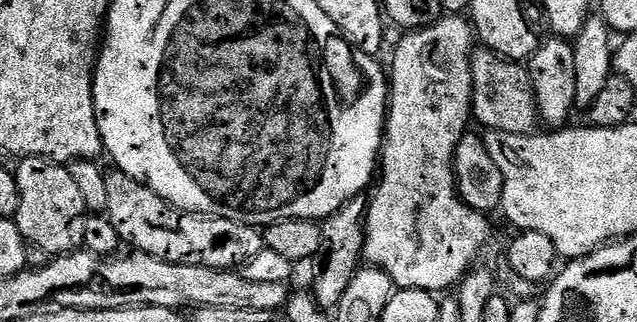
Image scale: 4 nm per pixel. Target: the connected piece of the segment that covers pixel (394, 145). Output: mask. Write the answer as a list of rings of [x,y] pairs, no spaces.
[[[442,16],[430,26],[410,30],[401,37],[405,38],[397,42],[397,51],[393,54],[393,71],[390,69],[387,74],[389,108],[385,141],[379,159],[379,181],[372,191],[373,199],[368,199],[365,211],[363,258],[370,267],[387,272],[394,287],[449,292],[474,269],[478,261],[476,258],[489,242],[490,219],[461,202],[457,196],[457,180],[453,176],[455,148],[467,133],[468,126],[465,125],[471,122],[473,109],[472,57],[475,31],[464,17]]]

